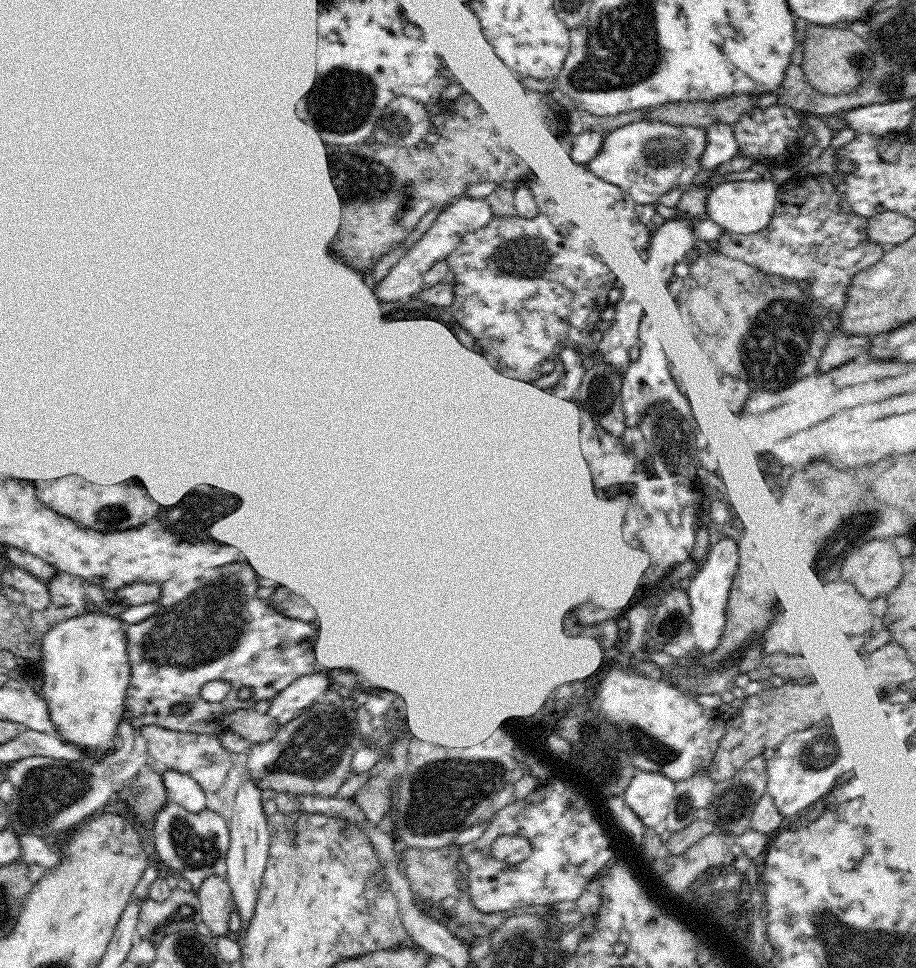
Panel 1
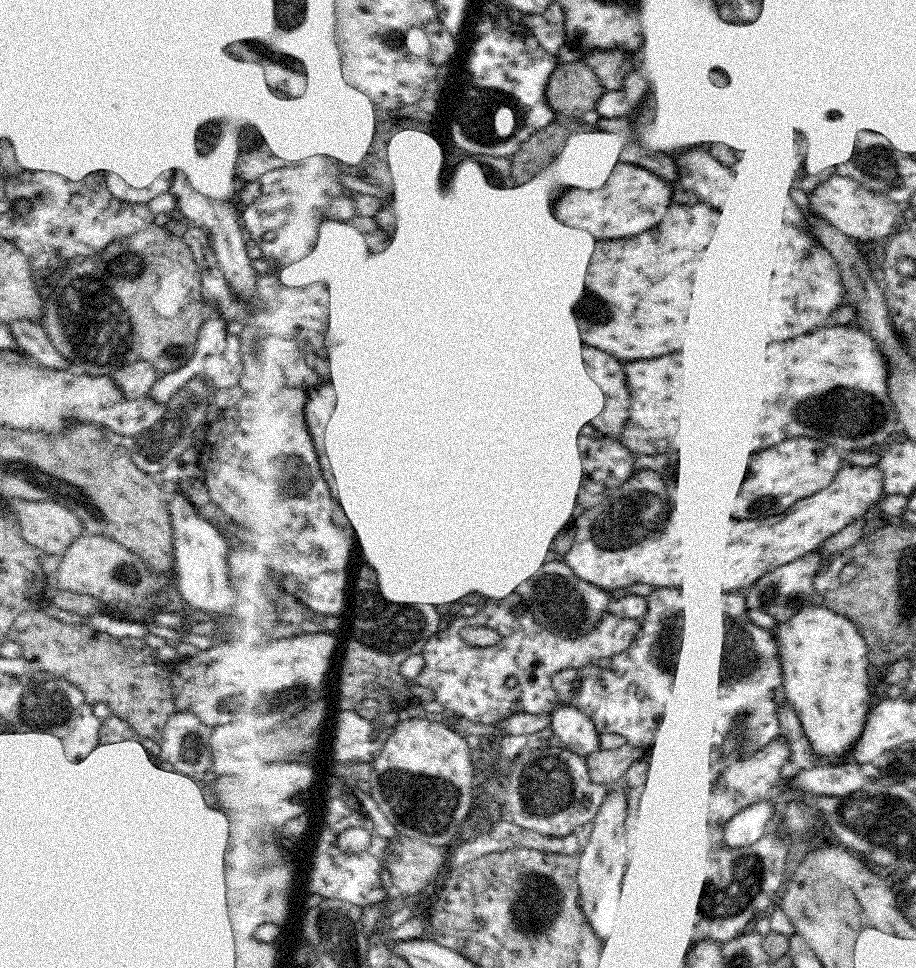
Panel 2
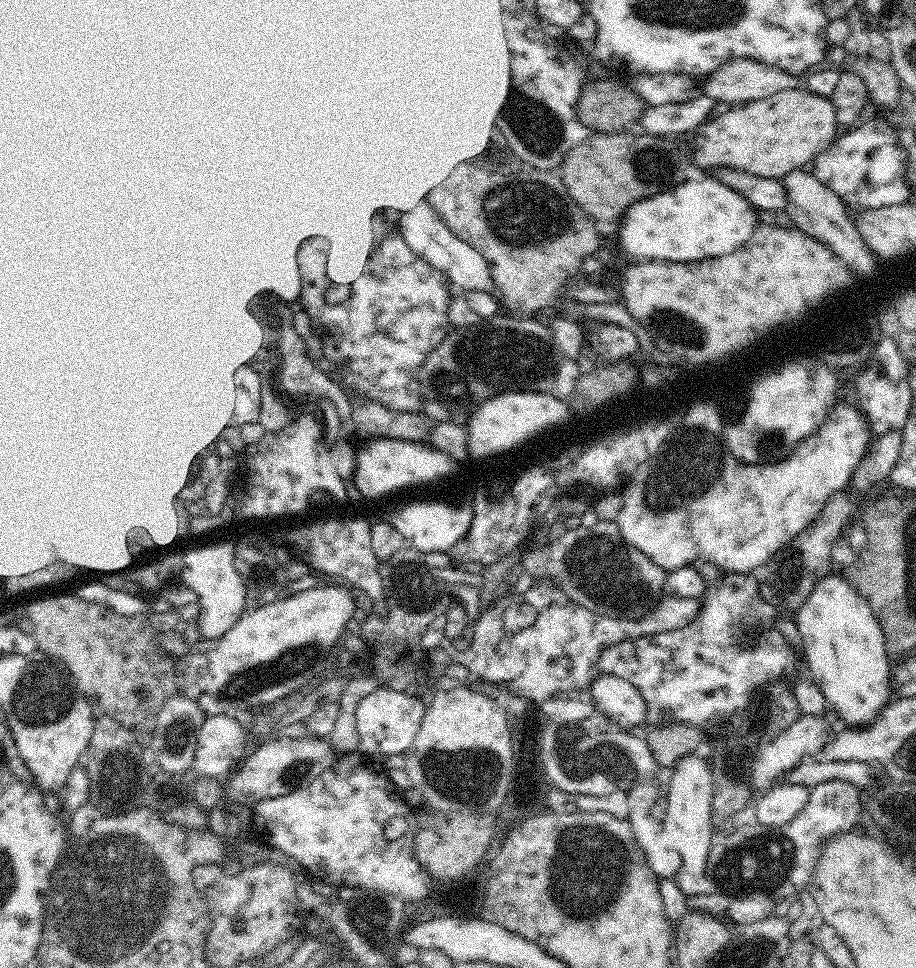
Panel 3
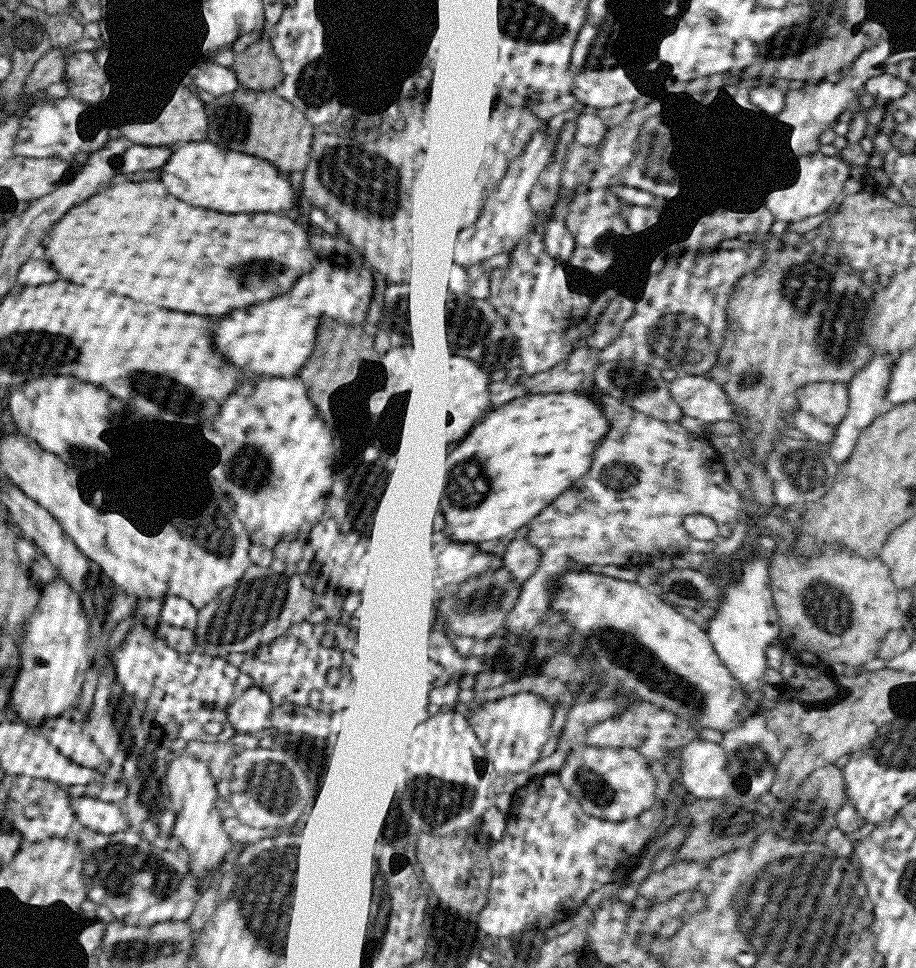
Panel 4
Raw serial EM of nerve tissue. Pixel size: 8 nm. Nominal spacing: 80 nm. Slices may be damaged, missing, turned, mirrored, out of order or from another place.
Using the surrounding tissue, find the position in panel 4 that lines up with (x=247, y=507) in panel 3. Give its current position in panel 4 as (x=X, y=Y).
(x=717, y=486)

